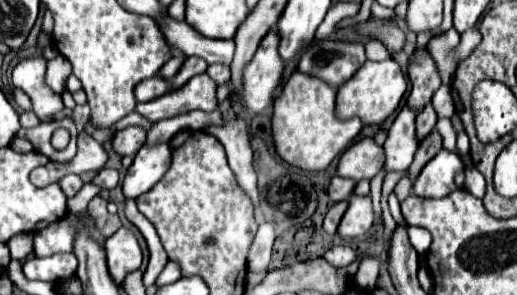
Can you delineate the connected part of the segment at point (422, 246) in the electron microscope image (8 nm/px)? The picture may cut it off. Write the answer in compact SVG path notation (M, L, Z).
M409 227L407 231L409 231L409 239L411 239L411 245L415 247L415 251L419 255L425 255L431 245L431 233L425 229L419 229L419 227Z

